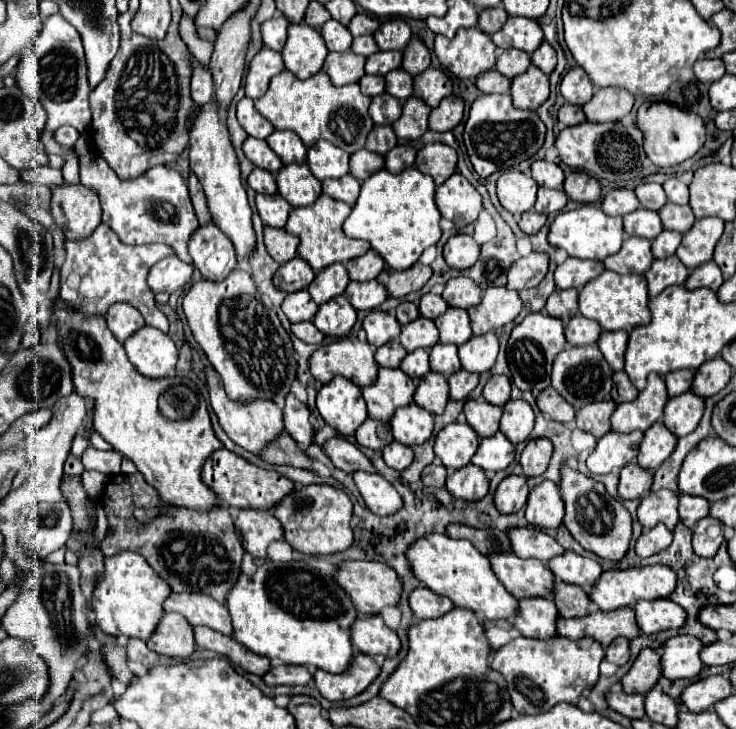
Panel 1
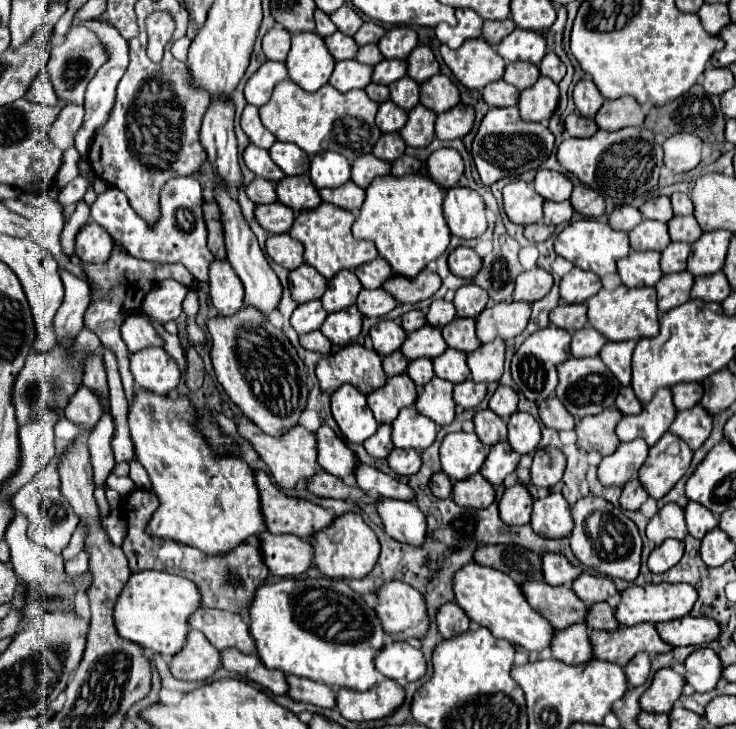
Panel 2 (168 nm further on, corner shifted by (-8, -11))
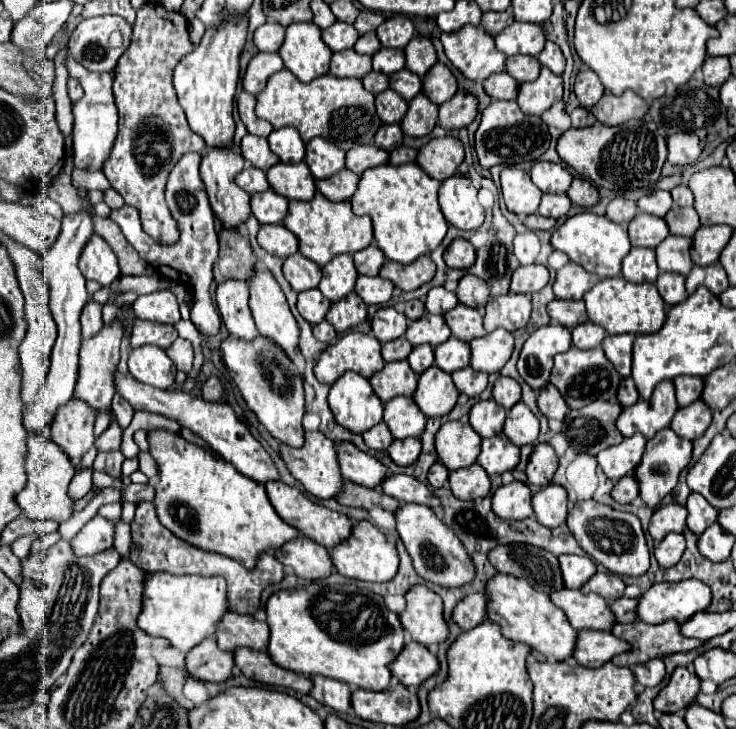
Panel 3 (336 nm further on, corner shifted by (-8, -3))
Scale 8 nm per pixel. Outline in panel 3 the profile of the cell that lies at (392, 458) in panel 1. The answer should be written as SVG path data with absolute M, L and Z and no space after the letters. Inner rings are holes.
M404 438L404 440L394 440L388 446L388 454L390 458L398 464L398 466L410 466L418 460L422 450L422 444L418 438Z

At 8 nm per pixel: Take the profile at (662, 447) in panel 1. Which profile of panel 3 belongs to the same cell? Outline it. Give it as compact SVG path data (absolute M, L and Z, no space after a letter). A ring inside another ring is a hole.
M662 428L660 432L656 432L656 436L648 440L642 462L638 464L638 468L634 472L634 476L640 484L640 498L650 508L656 508L660 504L660 500L668 492L672 492L672 488L678 482L680 472L690 464L690 458L692 458L692 442L690 440L680 438L672 428Z

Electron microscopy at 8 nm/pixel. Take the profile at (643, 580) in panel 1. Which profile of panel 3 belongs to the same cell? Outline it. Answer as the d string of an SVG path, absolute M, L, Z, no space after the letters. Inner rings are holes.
M682 580L676 584L662 582L650 586L636 606L636 616L646 624L662 624L666 620L684 622L692 614L702 612L710 604L710 588L696 580Z

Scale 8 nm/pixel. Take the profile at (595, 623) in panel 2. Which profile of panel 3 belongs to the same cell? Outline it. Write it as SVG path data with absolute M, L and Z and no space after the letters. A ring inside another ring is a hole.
M620 598L610 604L612 614L616 616L616 622L634 622L636 620L636 600L630 598Z

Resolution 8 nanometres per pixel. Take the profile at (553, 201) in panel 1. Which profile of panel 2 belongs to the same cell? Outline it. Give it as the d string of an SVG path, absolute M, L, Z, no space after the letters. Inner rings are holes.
M544 202L544 224L562 224L572 218L572 204L566 202Z

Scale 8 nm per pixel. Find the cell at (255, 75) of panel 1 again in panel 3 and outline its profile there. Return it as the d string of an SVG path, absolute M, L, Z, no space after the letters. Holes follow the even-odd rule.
M258 52L250 60L250 64L246 68L246 74L242 78L244 90L248 94L254 94L254 96L260 94L264 90L264 86L266 86L266 80L272 74L276 74L278 70L282 70L282 68L284 68L284 64L282 64L278 54L262 54L262 52Z

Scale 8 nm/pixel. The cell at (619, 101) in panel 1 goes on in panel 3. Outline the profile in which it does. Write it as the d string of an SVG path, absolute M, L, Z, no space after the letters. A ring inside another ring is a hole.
M628 90L620 96L606 92L590 112L596 116L598 122L602 122L606 126L618 126L632 118L642 120L646 116L648 108L650 108L650 104L644 98L640 98L640 96L636 96L636 92Z

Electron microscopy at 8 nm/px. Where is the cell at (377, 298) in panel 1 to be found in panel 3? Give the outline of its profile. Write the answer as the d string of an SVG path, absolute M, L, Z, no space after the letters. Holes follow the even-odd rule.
M360 276L356 282L356 294L366 302L366 304L386 304L392 298L394 284L388 280L376 276Z

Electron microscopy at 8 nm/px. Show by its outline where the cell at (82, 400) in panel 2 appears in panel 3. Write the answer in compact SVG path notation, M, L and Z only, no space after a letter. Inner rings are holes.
M112 322L112 326L104 326L94 338L82 342L80 350L80 374L78 384L74 388L74 398L86 402L94 410L108 410L114 388L112 388L112 372L116 372L116 364L120 360L120 324Z

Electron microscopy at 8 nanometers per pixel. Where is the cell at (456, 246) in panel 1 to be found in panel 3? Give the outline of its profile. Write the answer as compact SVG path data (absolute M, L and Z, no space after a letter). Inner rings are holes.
M456 238L444 252L444 262L450 268L460 268L460 270L468 270L474 262L476 262L476 248L464 240L464 238Z

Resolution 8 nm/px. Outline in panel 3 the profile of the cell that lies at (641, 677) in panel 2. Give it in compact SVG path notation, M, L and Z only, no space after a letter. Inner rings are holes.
M650 660L648 664L636 664L636 668L632 668L632 672L642 686L656 686L664 678L664 662Z

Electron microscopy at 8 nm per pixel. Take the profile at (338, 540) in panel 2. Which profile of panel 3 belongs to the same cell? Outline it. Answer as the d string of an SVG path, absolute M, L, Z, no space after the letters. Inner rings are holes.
M360 520L350 536L346 540L342 540L340 544L336 544L330 550L332 556L332 564L334 568L348 578L356 578L356 580L368 580L368 582L386 582L390 580L396 570L398 570L398 554L396 554L396 546L392 540L386 540L386 536L368 520Z

